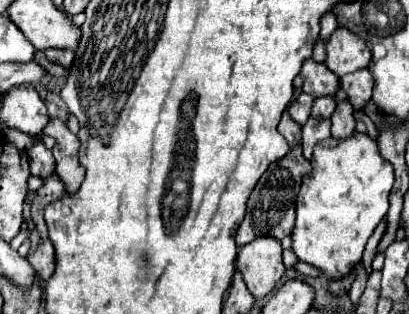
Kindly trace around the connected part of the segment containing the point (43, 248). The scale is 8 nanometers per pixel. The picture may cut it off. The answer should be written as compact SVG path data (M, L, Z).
M40 241L38 249L34 253L28 253L28 261L34 265L34 269L38 269L38 275L48 281L50 275L54 273L54 245L50 241Z

